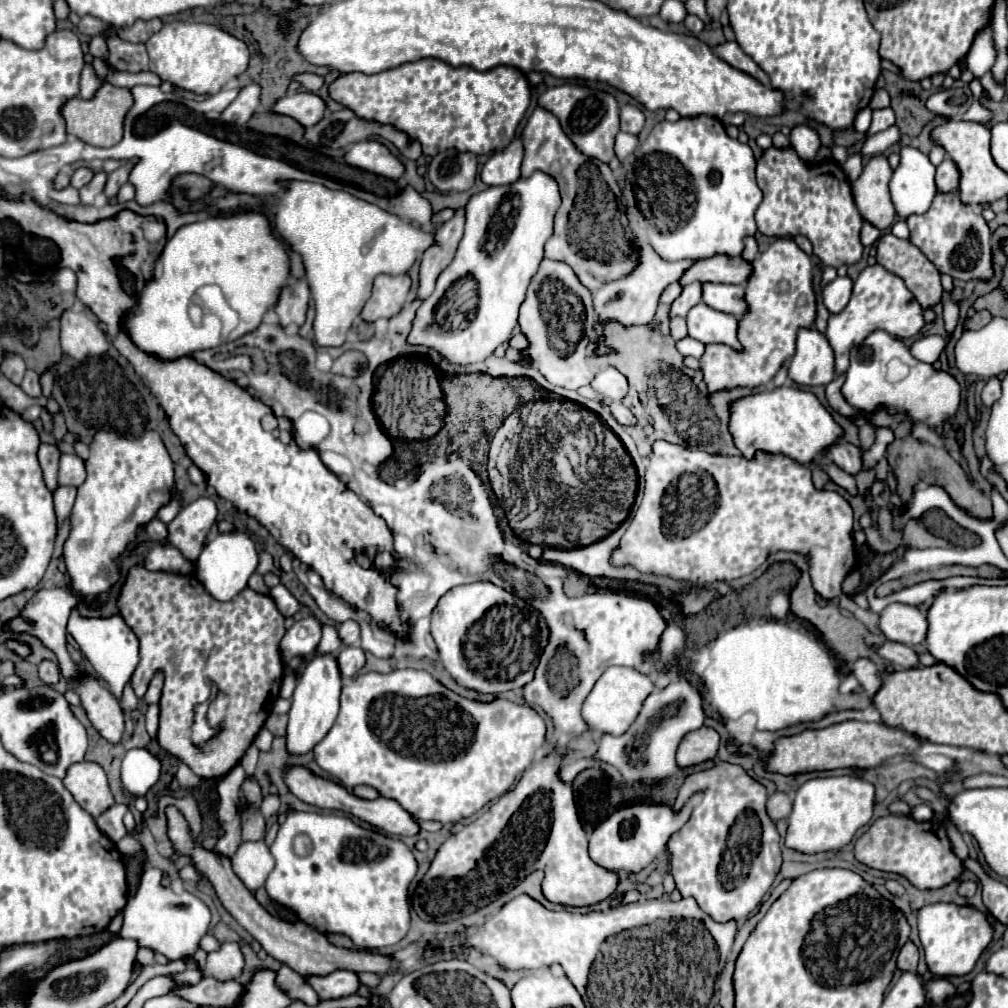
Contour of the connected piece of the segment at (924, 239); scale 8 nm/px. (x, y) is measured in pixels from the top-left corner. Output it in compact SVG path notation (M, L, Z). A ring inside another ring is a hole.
M937 194L931 208L921 216L909 216L911 244L915 244L941 274L959 280L989 280L991 270L991 230L975 206L959 204L959 194Z

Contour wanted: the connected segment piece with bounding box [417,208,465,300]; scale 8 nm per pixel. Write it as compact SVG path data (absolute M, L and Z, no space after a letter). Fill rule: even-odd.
M463 208L455 212L455 216L449 222L443 222L435 232L433 244L425 250L421 258L421 272L419 272L419 288L417 288L417 298L425 300L431 296L435 290L435 280L439 272L453 260L457 244L463 236Z

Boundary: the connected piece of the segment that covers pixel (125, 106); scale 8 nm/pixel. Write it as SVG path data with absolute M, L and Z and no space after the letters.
M105 82L95 92L95 96L89 100L85 100L81 96L69 98L61 108L61 116L65 118L67 134L77 136L79 140L83 140L91 146L113 146L123 136L123 118L125 118L127 110L131 108L131 104L133 104L133 100L131 100L131 92L127 88L117 88L109 82Z

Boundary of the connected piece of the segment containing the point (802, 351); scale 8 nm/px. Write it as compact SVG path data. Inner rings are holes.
M801 328L797 334L797 352L789 360L789 378L799 386L821 386L833 380L831 376L833 350L827 338L815 328Z

